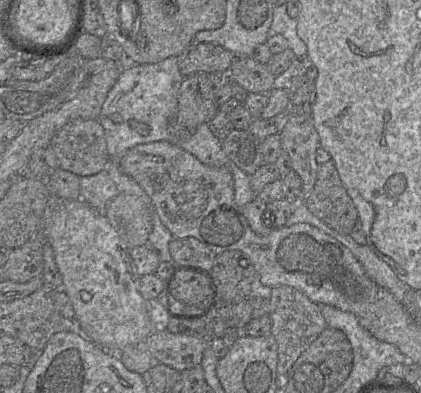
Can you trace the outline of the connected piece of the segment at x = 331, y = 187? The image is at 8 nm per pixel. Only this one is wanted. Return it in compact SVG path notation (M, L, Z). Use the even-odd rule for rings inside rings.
M332 159L319 164L317 181L304 203L316 217L344 235L350 235L359 221L357 208Z

